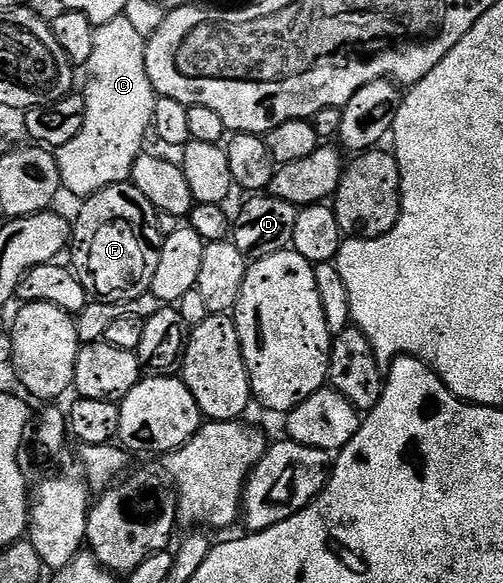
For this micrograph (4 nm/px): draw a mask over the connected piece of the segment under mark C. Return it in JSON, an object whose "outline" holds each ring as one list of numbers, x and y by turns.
{"outline":[[115,16,96,29,94,54,90,54,86,65,88,85,82,89,86,102,82,130,54,152,61,185,79,198,93,196,106,186,125,183,132,175,134,162,145,151,144,139,150,136,158,99,146,74,145,43,145,36,138,34,124,16]]}

